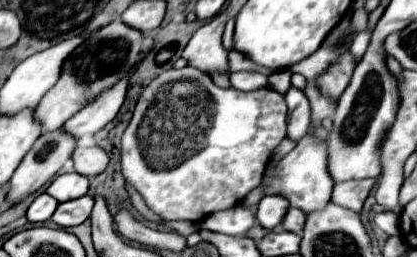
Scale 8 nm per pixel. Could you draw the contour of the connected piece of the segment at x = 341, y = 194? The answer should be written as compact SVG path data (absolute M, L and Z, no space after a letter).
M360 179L360 181L336 183L332 203L340 205L344 209L350 209L350 211L360 211L374 183L376 183L376 179Z

